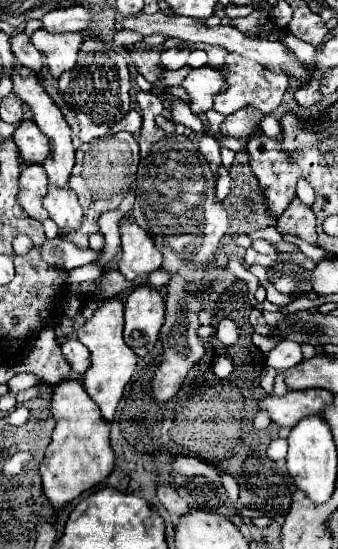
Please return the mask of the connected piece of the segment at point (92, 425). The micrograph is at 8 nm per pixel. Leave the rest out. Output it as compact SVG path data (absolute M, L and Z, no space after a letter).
M65 378L59 384L53 384L49 410L55 418L55 428L39 472L41 472L43 492L49 504L59 512L67 504L71 504L81 492L95 488L111 474L115 466L115 454L109 446L111 426L105 420L101 420L97 404L93 404L81 382Z

